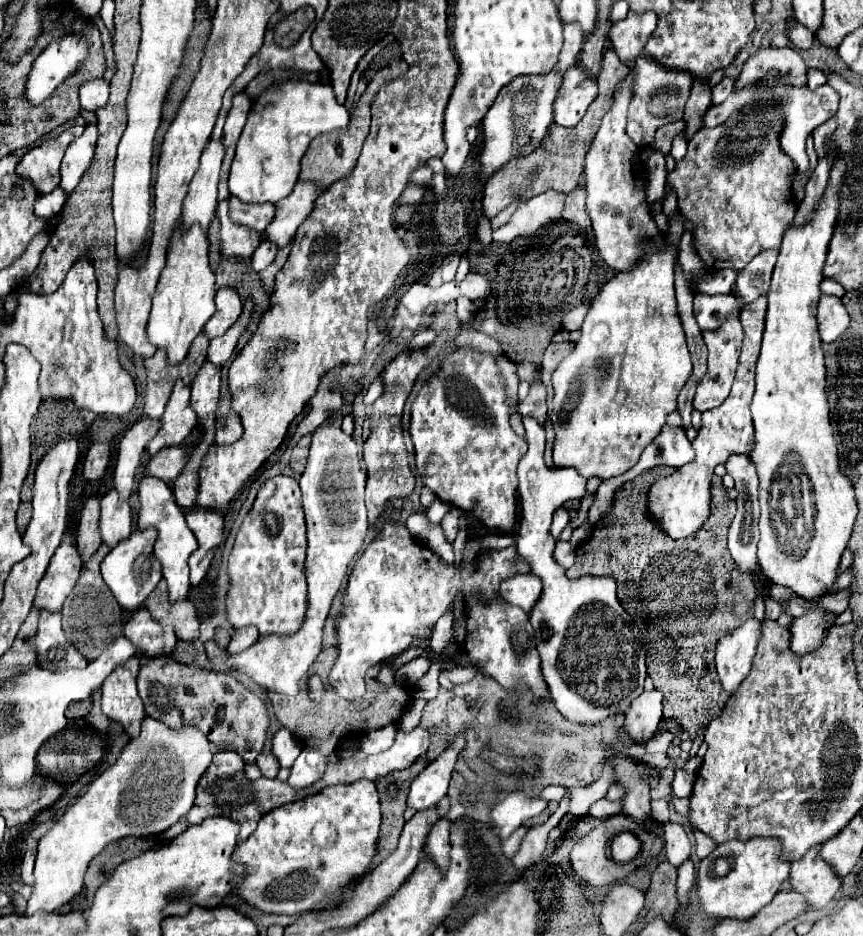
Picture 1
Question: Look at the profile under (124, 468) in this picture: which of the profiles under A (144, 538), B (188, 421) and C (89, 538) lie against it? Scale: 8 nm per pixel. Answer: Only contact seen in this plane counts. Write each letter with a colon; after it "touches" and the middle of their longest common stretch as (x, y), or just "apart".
A: apart
B: touches (155, 435)
C: apart

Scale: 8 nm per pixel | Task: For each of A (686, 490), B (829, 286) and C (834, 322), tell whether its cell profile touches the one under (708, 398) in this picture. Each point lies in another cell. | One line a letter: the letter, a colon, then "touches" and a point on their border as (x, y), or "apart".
A: touches (741, 345)
B: apart
C: apart

